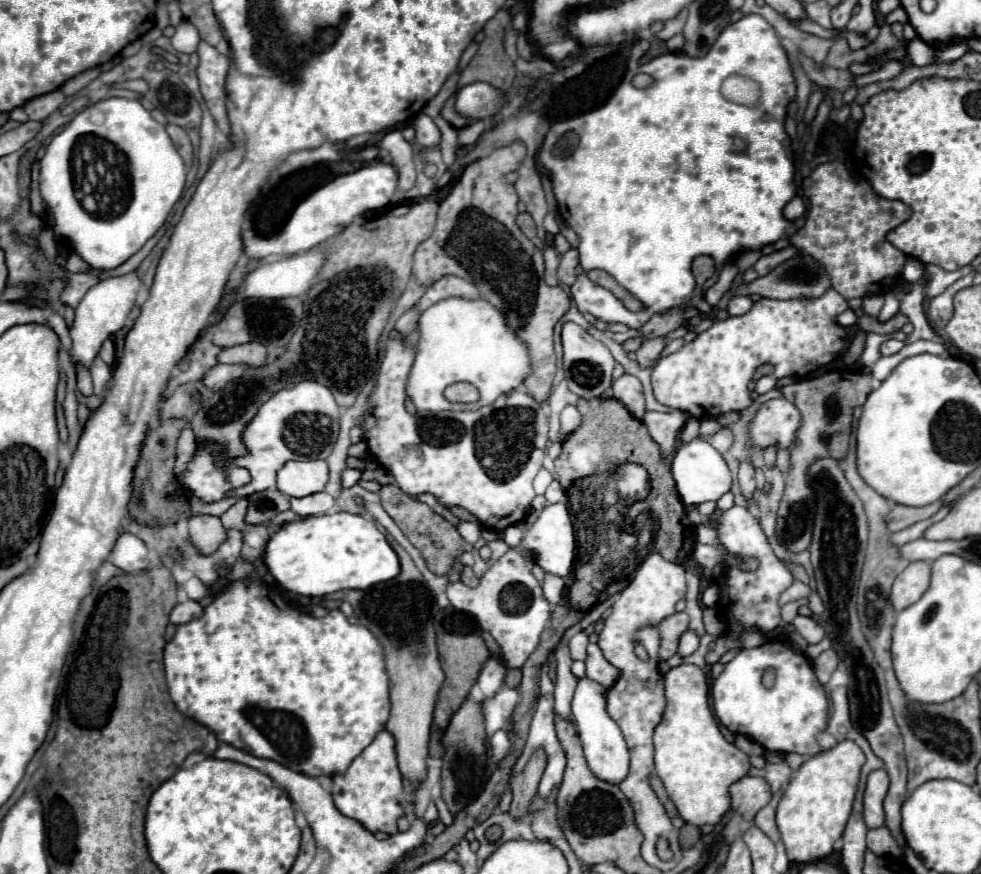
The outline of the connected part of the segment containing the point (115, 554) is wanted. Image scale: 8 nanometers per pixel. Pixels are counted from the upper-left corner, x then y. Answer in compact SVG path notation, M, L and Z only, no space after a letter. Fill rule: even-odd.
M122 533L114 545L114 549L108 555L108 561L120 567L126 573L138 573L148 569L150 565L150 553L142 539L130 533Z

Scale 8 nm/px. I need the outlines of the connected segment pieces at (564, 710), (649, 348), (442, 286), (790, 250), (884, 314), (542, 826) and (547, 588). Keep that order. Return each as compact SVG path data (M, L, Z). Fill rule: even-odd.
M560 643L554 651L556 657L556 691L554 691L554 699L556 699L556 715L564 715L564 719L572 719L572 695L578 683L578 677L572 675L570 665L570 653L568 653L568 645Z
M652 337L652 339L646 339L642 341L640 349L636 351L636 361L642 365L642 367L650 367L662 353L666 341L664 337Z
M448 275L448 277L438 279L434 285L430 285L426 289L422 299L416 303L416 309L418 309L418 313L424 313L432 303L438 303L440 299L450 299L450 297L478 299L480 293L478 293L478 289L472 283L468 283L468 281L460 279L460 277Z
M784 247L784 249L780 249L780 251L770 253L770 255L762 255L762 257L756 261L754 269L756 269L756 273L758 273L760 277L764 277L764 275L768 275L768 271L776 269L776 267L778 267L780 263L784 263L786 259L792 259L796 253L798 253L798 251L796 251L794 247Z
M888 293L888 295L886 295L886 303L884 303L878 319L884 323L884 321L892 319L892 317L898 313L898 309L900 309L900 299L898 299L894 293Z
M555 808L543 809L541 814L535 814L531 828L538 840L548 840L552 845L558 847L554 841L562 837L564 833L556 820Z
M546 573L544 583L542 583L542 589L544 589L544 595L546 595L546 599L550 603L558 603L560 597L562 597L562 591L564 591L564 579L558 577L558 575Z

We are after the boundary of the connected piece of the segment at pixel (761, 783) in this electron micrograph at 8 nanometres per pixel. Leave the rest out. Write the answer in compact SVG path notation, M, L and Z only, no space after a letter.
M742 777L730 787L732 807L744 815L746 819L754 819L754 815L770 801L772 793L764 779L760 777Z

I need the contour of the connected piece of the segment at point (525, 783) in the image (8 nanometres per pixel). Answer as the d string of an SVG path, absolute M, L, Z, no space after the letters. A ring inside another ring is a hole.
M536 749L530 757L530 761L526 763L526 767L522 769L522 773L514 775L510 785L512 785L512 805L510 805L510 815L520 817L528 811L528 803L530 799L536 795L538 791L538 783L542 779L542 773L546 769L546 755L544 749Z

